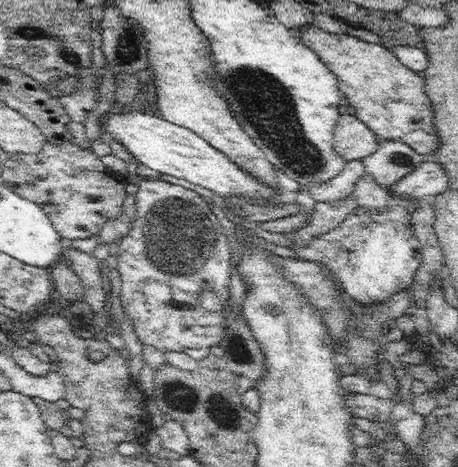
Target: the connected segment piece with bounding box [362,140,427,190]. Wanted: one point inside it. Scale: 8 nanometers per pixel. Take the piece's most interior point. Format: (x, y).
(393, 159)

